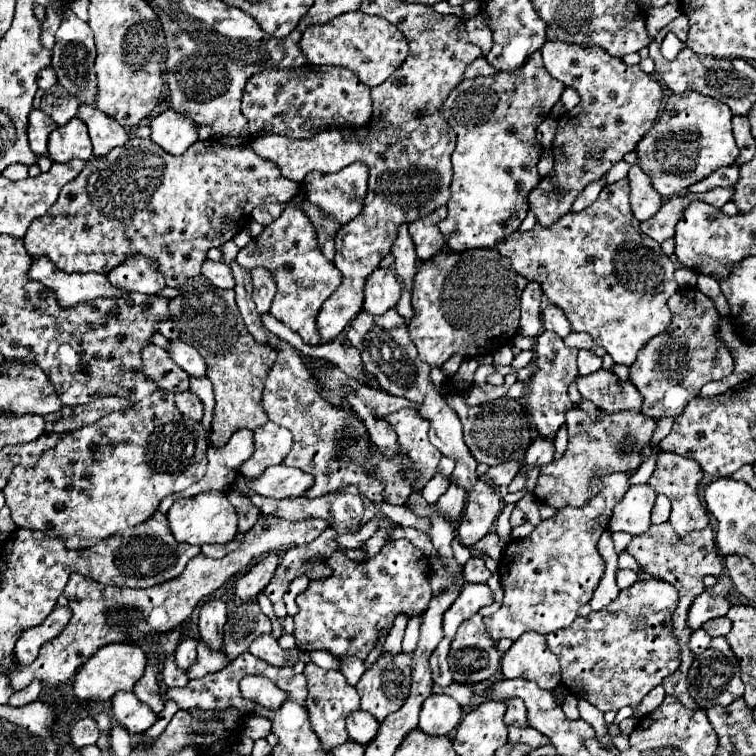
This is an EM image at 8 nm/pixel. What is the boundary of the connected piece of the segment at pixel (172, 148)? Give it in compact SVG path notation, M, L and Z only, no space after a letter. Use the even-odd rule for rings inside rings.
M167 109L151 121L149 139L171 155L183 155L197 141L197 129L189 117Z

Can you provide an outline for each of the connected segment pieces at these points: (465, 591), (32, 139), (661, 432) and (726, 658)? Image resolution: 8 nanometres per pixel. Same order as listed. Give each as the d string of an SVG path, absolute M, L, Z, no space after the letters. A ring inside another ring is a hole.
M465 583L463 589L461 589L461 595L449 607L449 611L445 613L445 619L443 619L445 637L453 639L457 627L465 619L471 619L481 607L491 605L493 601L495 599L493 599L493 593L491 593L489 585L485 585L485 583Z
M33 109L31 115L29 115L29 143L31 143L31 149L37 153L37 155L43 155L47 157L47 139L51 135L51 131L57 129L57 125L47 119L47 115L39 109Z
M659 419L657 421L657 431L653 433L653 439L651 439L653 445L659 445L659 441L671 431L671 423L675 423L675 419Z
M725 637L711 639L709 647L699 657L695 657L687 679L689 679L689 683L687 683L689 695L695 699L695 703L699 705L701 711L707 711L707 707L713 707L713 705L727 707L737 697L743 697L743 683L741 683L741 677L739 677L737 659L735 659Z

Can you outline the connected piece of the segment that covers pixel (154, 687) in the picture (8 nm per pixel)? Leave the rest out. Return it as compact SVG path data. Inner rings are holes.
M151 657L149 665L145 669L145 675L141 677L141 681L133 689L133 693L159 715L163 711L163 707L165 707L165 701L163 701L163 695L159 693L161 689L159 689L159 683L157 683L157 671L159 671L157 659Z

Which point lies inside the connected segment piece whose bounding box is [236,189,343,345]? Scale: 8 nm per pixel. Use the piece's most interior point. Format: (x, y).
(305, 278)

